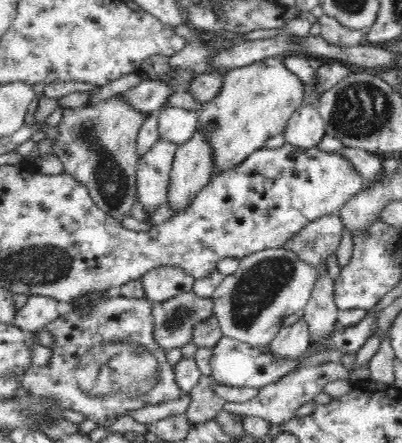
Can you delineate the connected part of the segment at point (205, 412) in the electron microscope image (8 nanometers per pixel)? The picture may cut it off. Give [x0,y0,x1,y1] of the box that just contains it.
[187,376,225,425]

